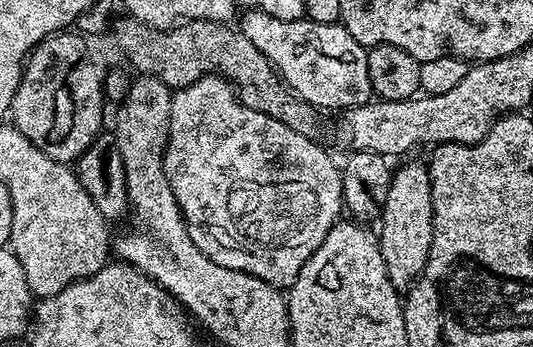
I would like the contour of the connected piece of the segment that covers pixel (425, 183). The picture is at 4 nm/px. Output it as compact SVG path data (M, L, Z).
M423 162L404 163L393 170L390 193L378 220L378 238L392 284L397 289L411 287L424 271L432 244L432 178Z

